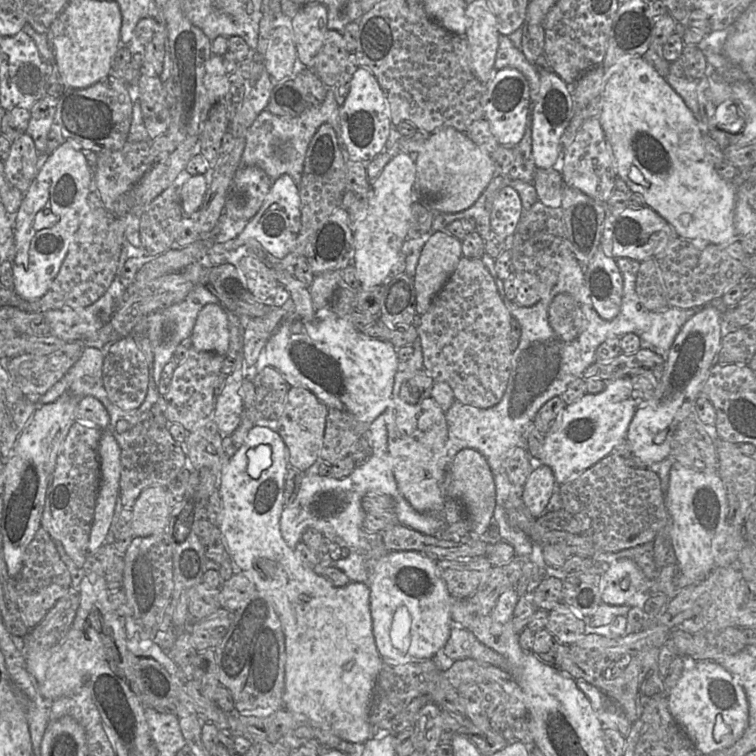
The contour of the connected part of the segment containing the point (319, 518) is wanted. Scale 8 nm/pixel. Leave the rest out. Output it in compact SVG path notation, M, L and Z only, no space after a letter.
M385 412L367 425L365 438L371 445L373 454L365 464L355 468L348 476L337 479L318 474L303 474L295 500L291 504L285 504L284 506L280 519L280 531L284 541L293 549L302 541L302 535L307 528L314 528L330 540L330 542L336 542L341 546L348 546L349 555L346 558L334 561L329 554L324 554L320 557L318 564L314 568L315 572L319 574L321 569L334 566L342 570L351 582L367 583L368 572L361 555L359 555L359 541L366 513L361 502L368 492L373 491L391 496L395 501L394 513L399 522L417 532L430 536L441 534L443 522L441 520L441 512L423 513L415 510L398 490L394 476L389 476L391 455L388 450Z

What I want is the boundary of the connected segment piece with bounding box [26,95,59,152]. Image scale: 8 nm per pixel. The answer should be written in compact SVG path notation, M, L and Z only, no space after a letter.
M45 95L30 109L31 118L27 128L38 152L47 150L47 137L52 129L59 97Z

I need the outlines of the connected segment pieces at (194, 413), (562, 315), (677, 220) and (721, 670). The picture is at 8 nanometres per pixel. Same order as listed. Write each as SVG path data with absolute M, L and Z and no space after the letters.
M191 349L174 371L166 400L166 417L170 423L181 424L190 431L199 421L212 418L216 405L214 391L221 373L224 356Z
M568 293L556 295L548 308L548 321L554 333L564 341L572 341L582 331L582 312Z
M623 56L611 67L610 77L602 92L602 108L598 120L614 157L617 177L620 177L629 186L632 192L639 194L643 198L646 207L652 209L665 219L674 229L679 239L688 240L696 248L704 249L708 245L722 245L729 243L737 237L734 226L734 208L736 201L734 182L724 180L716 172L714 166L707 157L703 144L703 130L699 121L687 107L683 99L668 84L666 78L643 56Z
M690 661L677 684L667 691L667 701L673 718L703 755L731 747L742 737L748 725L746 693L733 675L717 661Z

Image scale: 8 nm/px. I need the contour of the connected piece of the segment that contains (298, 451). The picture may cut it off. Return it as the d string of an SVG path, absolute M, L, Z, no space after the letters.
M302 387L289 388L282 413L278 419L273 420L272 424L288 449L290 467L307 472L319 459L328 410L329 408L310 390Z

